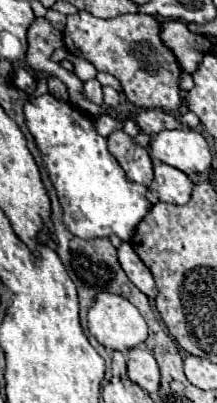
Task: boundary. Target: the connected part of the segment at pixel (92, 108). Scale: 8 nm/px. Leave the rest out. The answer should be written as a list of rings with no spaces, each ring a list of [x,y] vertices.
[[[45,18],[41,20],[35,20],[31,26],[29,26],[29,32],[27,32],[27,40],[29,40],[29,48],[27,48],[27,64],[35,70],[45,70],[45,72],[51,72],[55,74],[57,78],[61,78],[67,88],[69,88],[69,100],[79,106],[81,110],[87,110],[95,116],[103,114],[103,106],[97,106],[93,102],[87,102],[83,98],[83,94],[79,94],[79,86],[83,86],[83,82],[73,74],[73,72],[67,72],[65,68],[61,68],[59,64],[51,62],[49,56],[53,50],[57,48],[63,48],[63,34]]]

